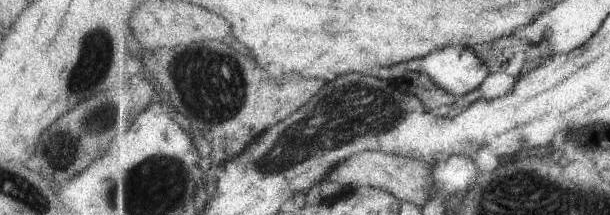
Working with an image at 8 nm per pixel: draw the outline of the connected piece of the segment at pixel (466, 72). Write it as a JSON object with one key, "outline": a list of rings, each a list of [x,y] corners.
{"outline":[[[460,45],[434,51],[432,54],[421,59],[397,64],[394,70],[400,76],[404,76],[404,72],[408,72],[408,70],[428,73],[441,87],[449,90],[459,98],[474,92],[476,88],[480,88],[484,81],[488,80],[488,77],[492,75],[486,62],[482,62],[471,48],[464,48]]]}

